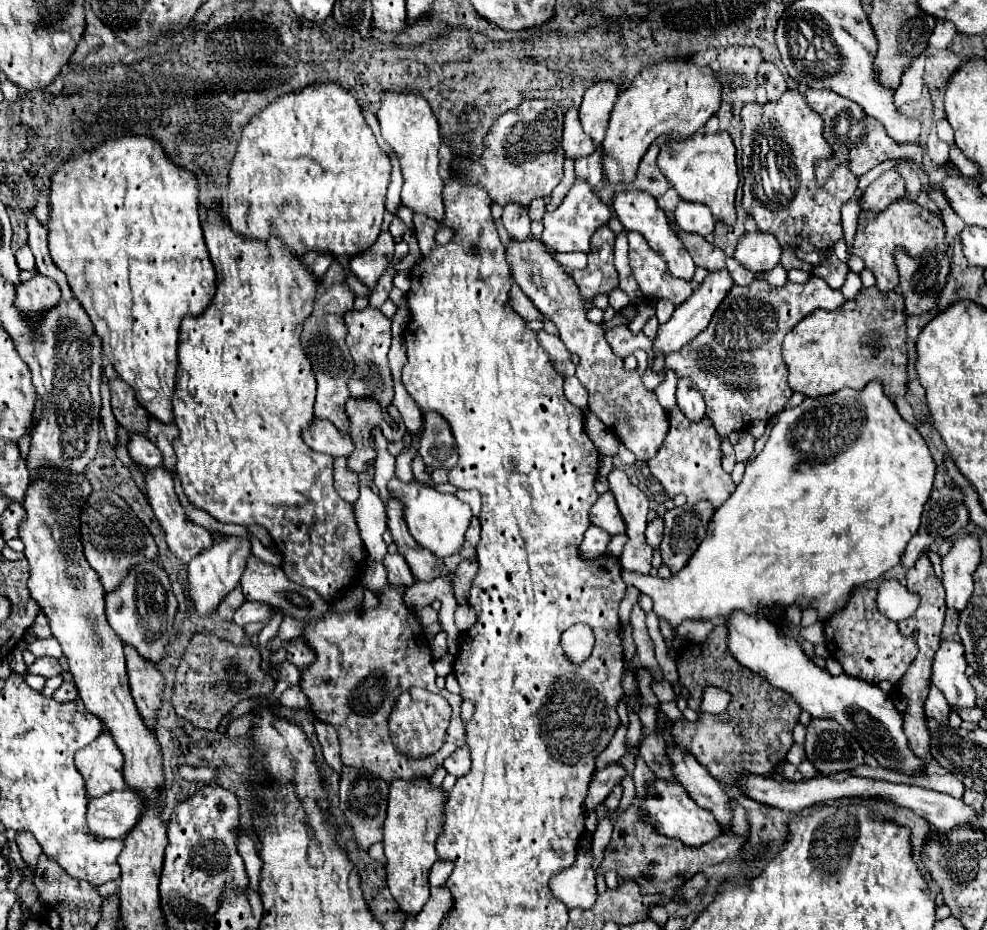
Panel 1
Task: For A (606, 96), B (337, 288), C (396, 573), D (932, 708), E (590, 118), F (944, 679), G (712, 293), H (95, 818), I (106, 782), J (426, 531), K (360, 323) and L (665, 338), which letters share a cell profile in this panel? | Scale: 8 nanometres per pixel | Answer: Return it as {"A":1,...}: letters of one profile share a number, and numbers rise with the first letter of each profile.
{"A":1,"B":2,"C":3,"D":4,"E":1,"F":5,"G":6,"H":7,"I":8,"J":9,"K":10,"L":6}

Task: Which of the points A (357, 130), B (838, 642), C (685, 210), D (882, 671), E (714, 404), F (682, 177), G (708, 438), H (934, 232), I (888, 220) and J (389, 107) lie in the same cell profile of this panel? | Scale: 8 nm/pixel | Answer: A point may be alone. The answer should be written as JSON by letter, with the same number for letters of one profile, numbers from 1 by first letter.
{"A":1,"B":2,"C":3,"D":2,"E":4,"F":5,"G":6,"H":7,"I":7,"J":8}

